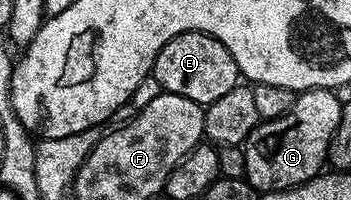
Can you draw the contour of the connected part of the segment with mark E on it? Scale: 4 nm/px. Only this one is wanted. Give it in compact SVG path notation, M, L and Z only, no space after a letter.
M189 30L168 40L168 44L164 44L156 56L152 77L165 93L184 96L203 108L220 100L220 96L232 92L232 88L240 82L238 65L232 52L228 52L220 40L199 30Z

